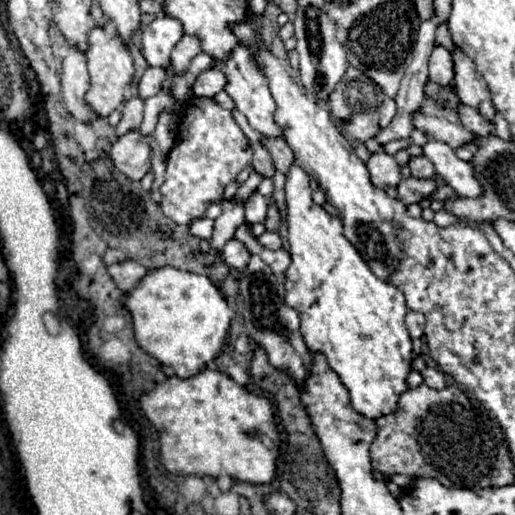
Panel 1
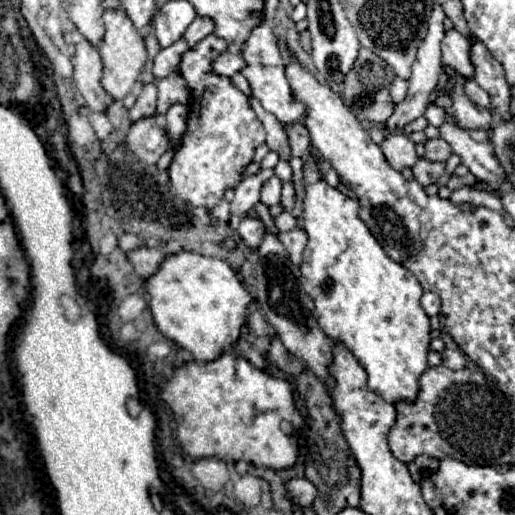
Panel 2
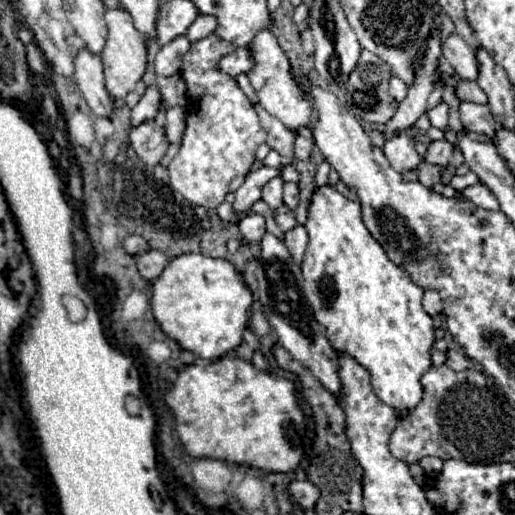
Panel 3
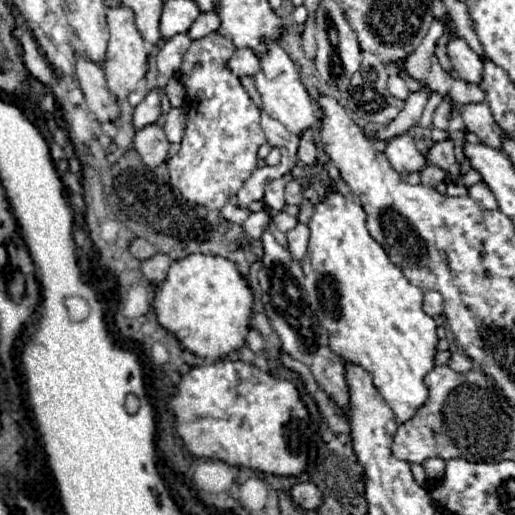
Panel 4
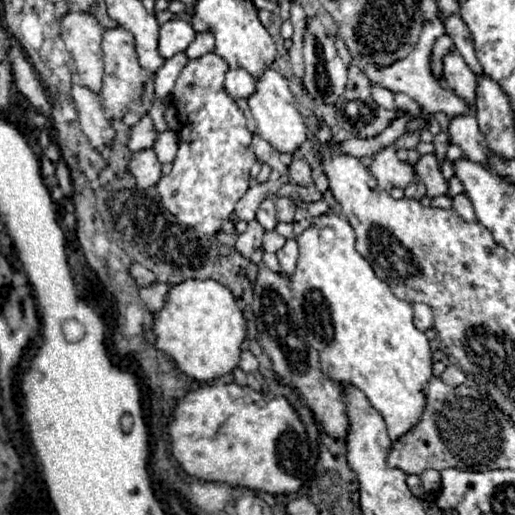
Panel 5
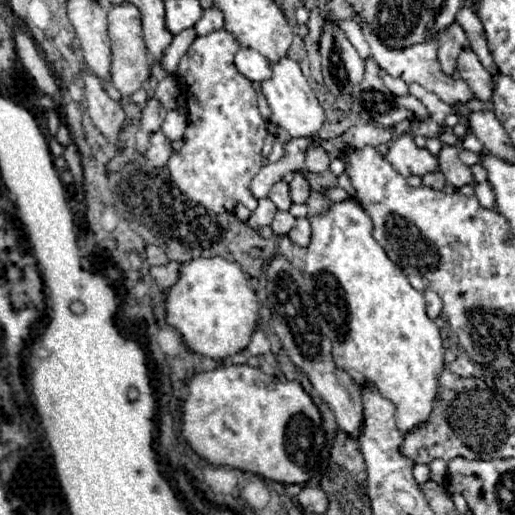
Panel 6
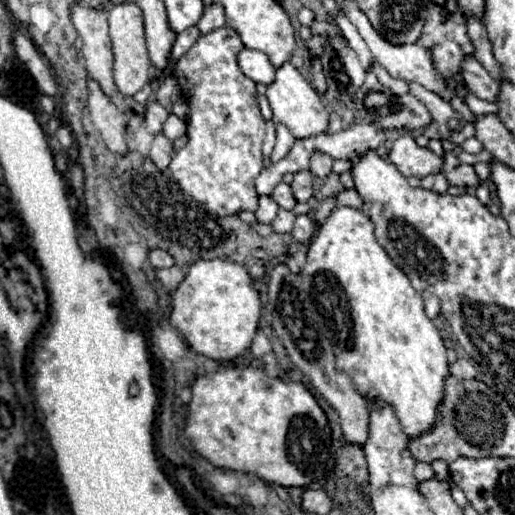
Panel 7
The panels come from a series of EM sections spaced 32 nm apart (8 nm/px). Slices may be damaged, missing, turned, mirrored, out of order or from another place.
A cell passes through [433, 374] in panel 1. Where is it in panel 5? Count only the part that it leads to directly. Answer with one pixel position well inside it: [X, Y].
[455, 376]

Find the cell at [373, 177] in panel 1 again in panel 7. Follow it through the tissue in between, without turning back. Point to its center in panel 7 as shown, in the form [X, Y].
[411, 161]

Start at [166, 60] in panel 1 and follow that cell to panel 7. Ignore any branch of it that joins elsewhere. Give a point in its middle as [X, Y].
[183, 11]

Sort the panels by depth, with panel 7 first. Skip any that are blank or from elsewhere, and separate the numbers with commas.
7, 6, 5, 4, 3, 2, 1

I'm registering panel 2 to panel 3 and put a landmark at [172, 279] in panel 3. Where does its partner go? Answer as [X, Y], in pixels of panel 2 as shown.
[172, 279]

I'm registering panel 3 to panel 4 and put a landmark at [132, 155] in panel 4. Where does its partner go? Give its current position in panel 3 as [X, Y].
[132, 155]

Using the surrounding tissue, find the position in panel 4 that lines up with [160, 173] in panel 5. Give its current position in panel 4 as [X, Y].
[169, 152]

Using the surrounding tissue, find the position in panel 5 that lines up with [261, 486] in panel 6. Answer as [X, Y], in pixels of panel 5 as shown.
[254, 502]

